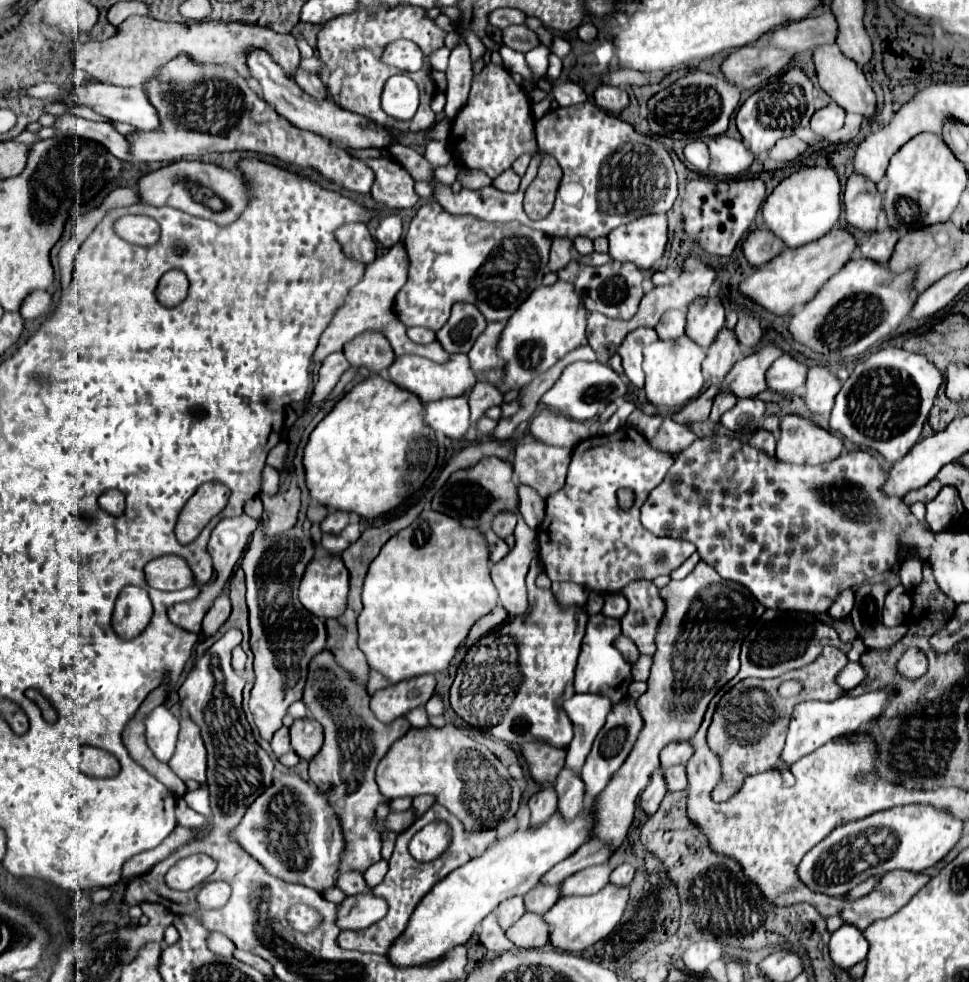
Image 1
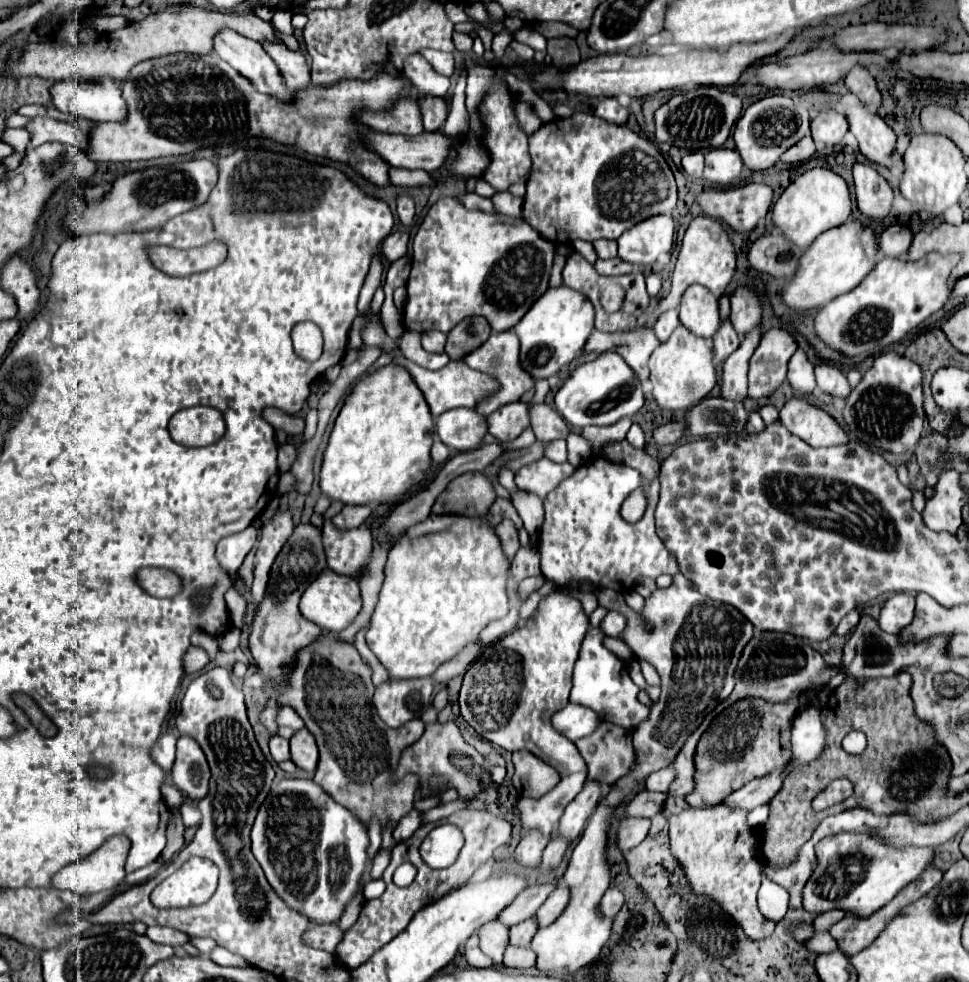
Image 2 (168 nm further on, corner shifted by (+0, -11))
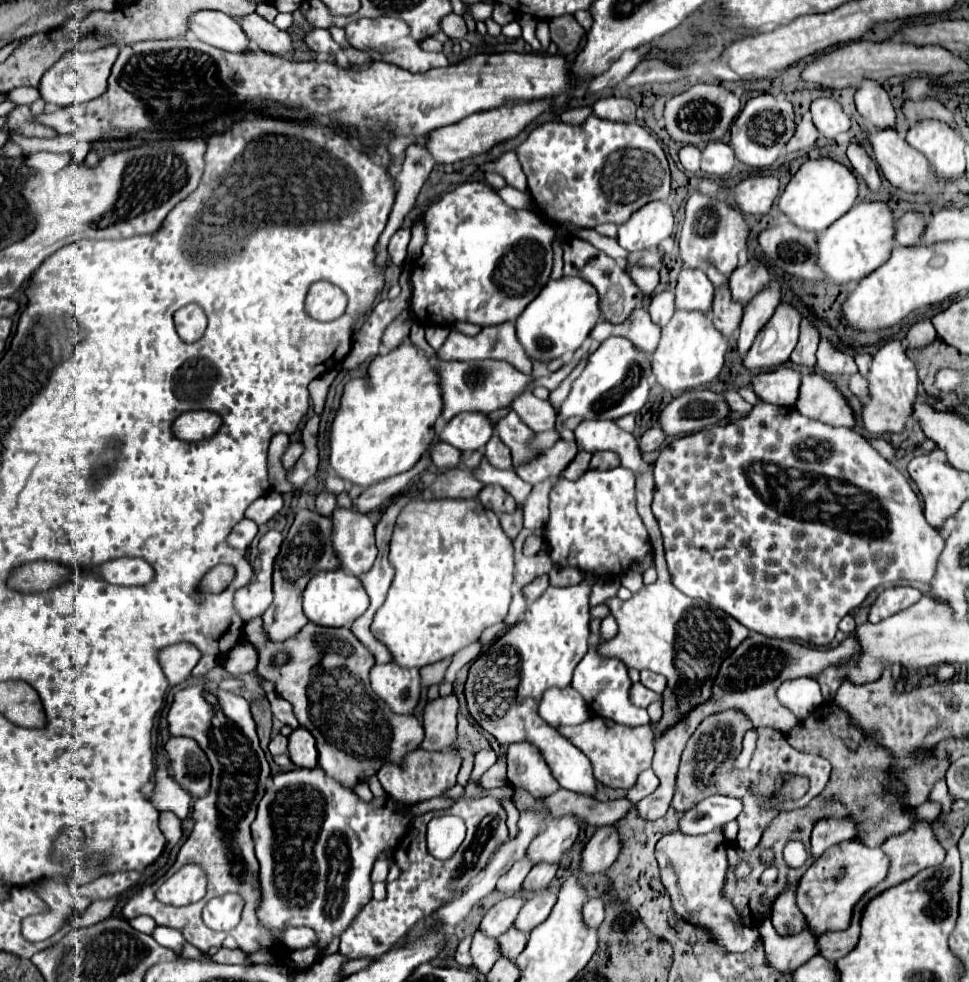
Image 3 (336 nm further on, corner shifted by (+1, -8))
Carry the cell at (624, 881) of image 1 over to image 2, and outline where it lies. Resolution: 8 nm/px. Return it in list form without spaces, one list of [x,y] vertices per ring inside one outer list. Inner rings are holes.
[[[612,885],[612,887],[606,891],[606,895],[602,897],[602,911],[604,911],[608,917],[614,917],[614,915],[622,909],[622,905],[624,905],[624,893],[622,893],[616,885]]]

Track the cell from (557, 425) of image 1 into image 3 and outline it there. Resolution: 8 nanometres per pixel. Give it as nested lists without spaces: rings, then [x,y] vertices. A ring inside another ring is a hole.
[[[531,390],[523,392],[511,402],[511,410],[517,412],[517,416],[535,432],[545,432],[555,428],[557,414],[553,406],[547,400],[539,400],[531,394]]]

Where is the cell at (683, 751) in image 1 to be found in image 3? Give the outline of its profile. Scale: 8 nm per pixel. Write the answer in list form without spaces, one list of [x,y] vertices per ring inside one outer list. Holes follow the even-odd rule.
[[[649,768],[649,770],[645,770],[645,772],[639,774],[635,786],[627,790],[627,796],[625,796],[625,798],[627,798],[631,804],[637,804],[637,802],[643,800],[645,796],[653,794],[657,786],[659,786],[659,778],[657,778],[655,772]]]

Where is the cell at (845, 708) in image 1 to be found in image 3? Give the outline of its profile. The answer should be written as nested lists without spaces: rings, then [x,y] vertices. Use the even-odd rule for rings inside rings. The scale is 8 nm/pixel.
[[[709,796],[679,818],[677,830],[683,834],[707,834],[721,824],[735,820],[741,812],[741,800],[727,796]]]

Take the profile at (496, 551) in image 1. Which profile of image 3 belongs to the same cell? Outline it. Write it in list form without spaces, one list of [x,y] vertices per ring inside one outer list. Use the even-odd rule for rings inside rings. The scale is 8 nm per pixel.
[[[517,506],[515,512],[501,516],[501,526],[509,538],[515,538],[523,528],[523,508]]]

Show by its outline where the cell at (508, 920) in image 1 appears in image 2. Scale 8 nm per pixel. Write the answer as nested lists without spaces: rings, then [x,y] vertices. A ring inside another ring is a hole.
[[[500,919],[488,921],[488,923],[484,923],[478,929],[480,949],[488,957],[492,957],[494,965],[500,965],[502,963],[502,955],[504,955],[504,949],[508,945],[508,931],[510,931],[510,927],[504,925],[504,923],[500,923]]]

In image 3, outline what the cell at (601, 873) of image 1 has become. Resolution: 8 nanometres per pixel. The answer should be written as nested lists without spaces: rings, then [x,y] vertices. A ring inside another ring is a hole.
[[[539,892],[535,894],[531,900],[527,900],[527,904],[521,908],[519,916],[515,918],[515,928],[519,928],[521,932],[531,932],[535,926],[539,926],[543,920],[547,920],[547,916],[551,914],[553,904],[557,902],[557,896],[551,892]]]

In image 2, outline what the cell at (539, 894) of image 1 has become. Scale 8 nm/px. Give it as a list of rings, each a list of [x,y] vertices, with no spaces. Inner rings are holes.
[[[530,917],[530,919],[522,921],[522,923],[516,923],[516,925],[510,927],[510,943],[514,943],[514,945],[530,945],[536,931],[538,931],[536,917]]]

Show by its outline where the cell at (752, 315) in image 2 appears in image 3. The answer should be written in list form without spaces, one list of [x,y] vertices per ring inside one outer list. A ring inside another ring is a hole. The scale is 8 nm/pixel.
[[[751,258],[745,266],[737,266],[735,272],[729,276],[729,286],[731,286],[731,294],[737,302],[747,304],[759,290],[763,290],[767,286],[767,282],[771,280],[767,268]]]

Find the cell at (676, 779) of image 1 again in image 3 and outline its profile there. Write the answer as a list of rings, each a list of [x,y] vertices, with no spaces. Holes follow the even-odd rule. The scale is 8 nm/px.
[[[557,790],[551,796],[541,800],[553,818],[557,816],[577,816],[577,820],[589,824],[589,826],[607,826],[615,824],[625,812],[631,808],[631,802],[627,800],[613,800],[613,802],[599,802],[595,798],[587,798],[581,794],[573,794],[567,790]]]

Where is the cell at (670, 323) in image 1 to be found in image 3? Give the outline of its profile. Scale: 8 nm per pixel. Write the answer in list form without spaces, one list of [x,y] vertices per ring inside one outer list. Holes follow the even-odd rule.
[[[661,292],[661,294],[655,294],[651,304],[649,304],[649,314],[653,318],[655,324],[659,324],[661,328],[671,320],[675,312],[675,296],[673,292]]]

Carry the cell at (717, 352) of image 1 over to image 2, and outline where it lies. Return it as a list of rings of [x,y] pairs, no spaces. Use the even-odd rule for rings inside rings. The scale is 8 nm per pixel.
[[[726,321],[714,335],[714,347],[712,347],[714,361],[724,363],[728,359],[728,355],[732,355],[732,351],[736,351],[736,347],[740,347],[740,337],[736,335],[732,323]]]

